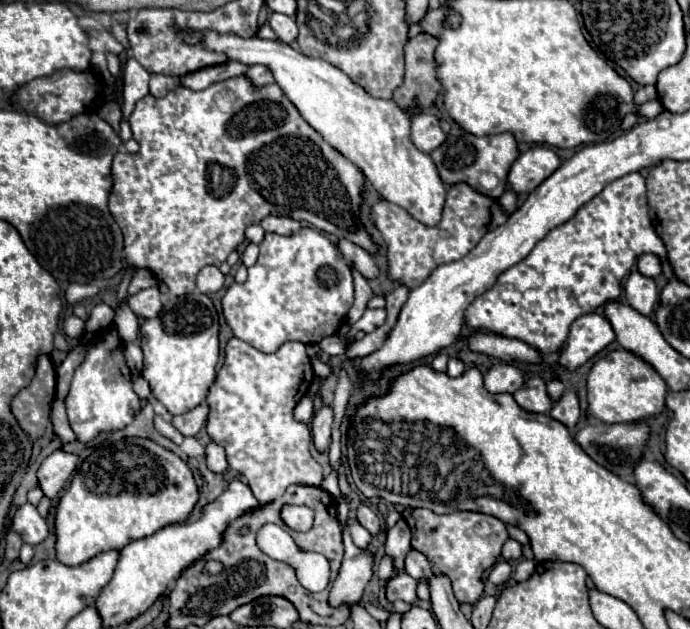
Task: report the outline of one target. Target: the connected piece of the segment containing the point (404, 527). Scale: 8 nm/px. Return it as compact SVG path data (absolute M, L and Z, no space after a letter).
M400 518L396 522L396 526L388 530L388 538L386 538L386 554L390 554L394 558L396 570L402 570L404 558L410 550L412 550L410 548L410 530L408 530L408 524L404 522L404 518Z

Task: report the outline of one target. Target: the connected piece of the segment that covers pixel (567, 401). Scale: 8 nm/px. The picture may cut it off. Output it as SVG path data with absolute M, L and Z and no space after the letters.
M564 392L552 406L550 410L550 416L558 422L562 422L564 426L568 428L574 428L576 422L580 420L582 416L582 410L580 410L580 398L576 392Z

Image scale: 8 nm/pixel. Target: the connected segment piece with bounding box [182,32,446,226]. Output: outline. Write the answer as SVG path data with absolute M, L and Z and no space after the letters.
M182 34L186 42L204 42L206 48L224 52L228 60L242 64L264 64L272 70L276 84L298 108L302 118L318 130L324 140L334 146L344 158L362 170L366 180L374 186L380 198L404 208L418 222L432 226L442 218L446 200L446 186L428 154L420 152L410 140L410 118L392 100L372 98L358 84L354 84L342 70L326 60L308 58L292 50L284 42L254 38L240 38L232 34Z

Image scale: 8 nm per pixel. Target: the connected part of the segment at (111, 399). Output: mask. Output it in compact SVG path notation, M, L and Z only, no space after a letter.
M106 332L100 340L92 344L92 348L86 354L86 360L74 372L70 392L64 404L70 426L80 442L90 442L100 432L114 432L132 422L134 414L142 408L142 402L132 390L132 374L126 366L122 344L116 332Z

